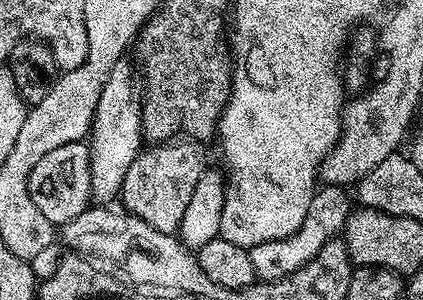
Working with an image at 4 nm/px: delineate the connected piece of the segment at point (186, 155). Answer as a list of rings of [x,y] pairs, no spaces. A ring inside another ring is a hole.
[[[172,139],[166,143],[148,144],[133,159],[129,171],[125,171],[122,208],[149,223],[149,227],[157,231],[178,234],[185,207],[205,170],[203,153],[198,147],[200,146],[191,139]]]

